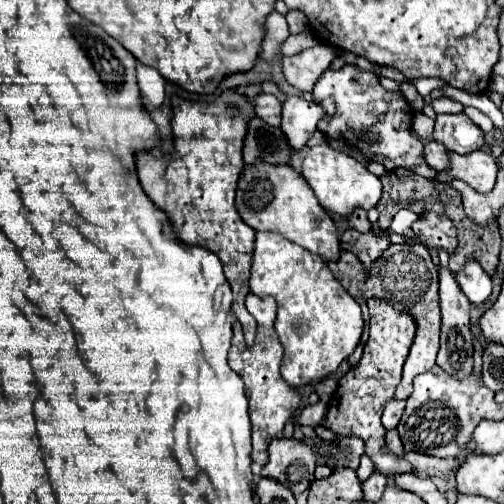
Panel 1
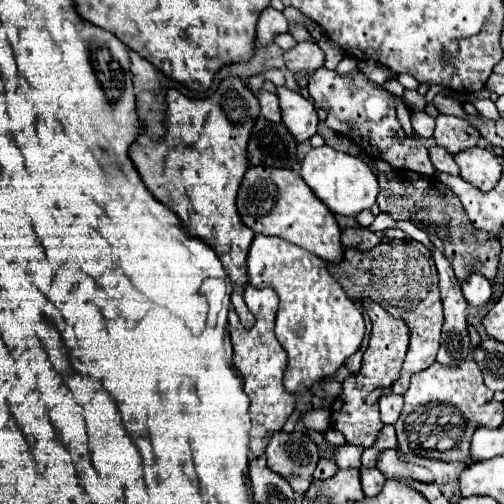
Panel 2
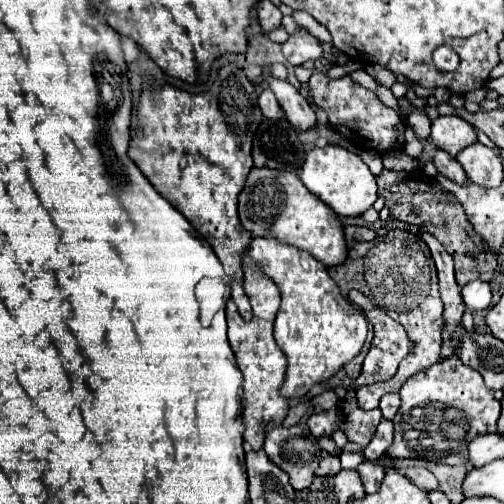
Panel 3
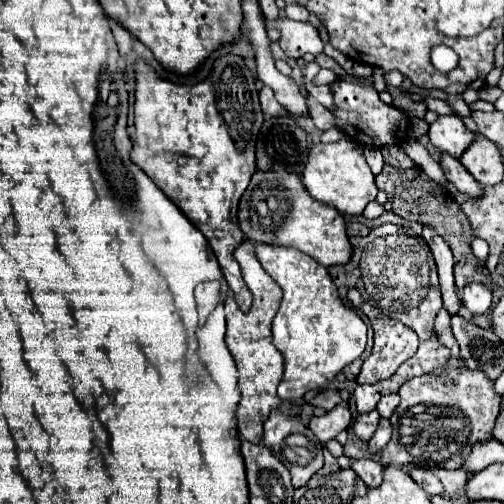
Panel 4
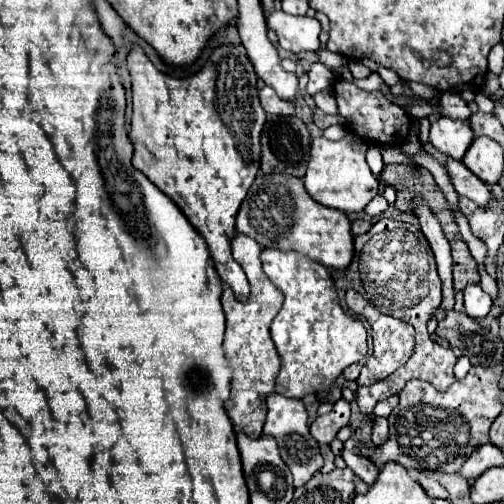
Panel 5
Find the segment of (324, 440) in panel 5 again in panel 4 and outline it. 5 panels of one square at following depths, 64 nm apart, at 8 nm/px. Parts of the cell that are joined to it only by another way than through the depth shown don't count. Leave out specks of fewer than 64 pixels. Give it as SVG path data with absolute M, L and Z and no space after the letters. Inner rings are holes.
M340 402L334 410L326 412L324 416L314 416L310 420L310 430L314 432L314 436L320 440L320 442L328 442L332 440L338 432L346 430L348 424L352 420L352 414L350 414L350 408L346 402Z

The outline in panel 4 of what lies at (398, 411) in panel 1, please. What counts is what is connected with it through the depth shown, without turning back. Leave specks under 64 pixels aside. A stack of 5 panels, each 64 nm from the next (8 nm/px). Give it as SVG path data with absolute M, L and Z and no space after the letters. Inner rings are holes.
M388 394L388 396L384 396L384 398L378 402L378 408L376 408L376 410L380 412L380 416L390 418L398 404L400 404L400 396L398 396L398 394Z

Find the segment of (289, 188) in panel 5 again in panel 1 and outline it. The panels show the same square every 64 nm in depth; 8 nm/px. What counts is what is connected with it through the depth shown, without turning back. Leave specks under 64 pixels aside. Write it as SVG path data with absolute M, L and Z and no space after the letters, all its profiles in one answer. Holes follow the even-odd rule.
M274 164L244 166L236 190L236 208L242 220L256 232L260 230L278 232L288 240L292 240L294 244L310 250L312 254L322 256L328 262L340 256L338 232L332 218L320 206L302 174L298 174L290 166L274 166Z

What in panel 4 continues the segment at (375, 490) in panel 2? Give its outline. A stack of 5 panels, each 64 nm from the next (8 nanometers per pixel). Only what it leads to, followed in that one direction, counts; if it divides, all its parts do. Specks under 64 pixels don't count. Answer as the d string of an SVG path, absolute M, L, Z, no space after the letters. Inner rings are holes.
M354 460L352 462L352 468L354 472L364 480L364 484L372 490L372 488L378 488L382 484L382 472L384 472L384 466L380 462L374 462L374 460Z

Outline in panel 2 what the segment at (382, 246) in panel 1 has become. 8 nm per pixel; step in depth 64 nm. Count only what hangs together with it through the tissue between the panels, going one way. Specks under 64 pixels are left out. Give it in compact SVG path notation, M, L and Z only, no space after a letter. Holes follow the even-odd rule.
M354 226L354 228L346 228L342 232L342 244L346 248L356 248L360 252L366 252L374 246L378 246L382 240L378 234L374 234L372 230L366 230L366 228L360 228L360 226Z

